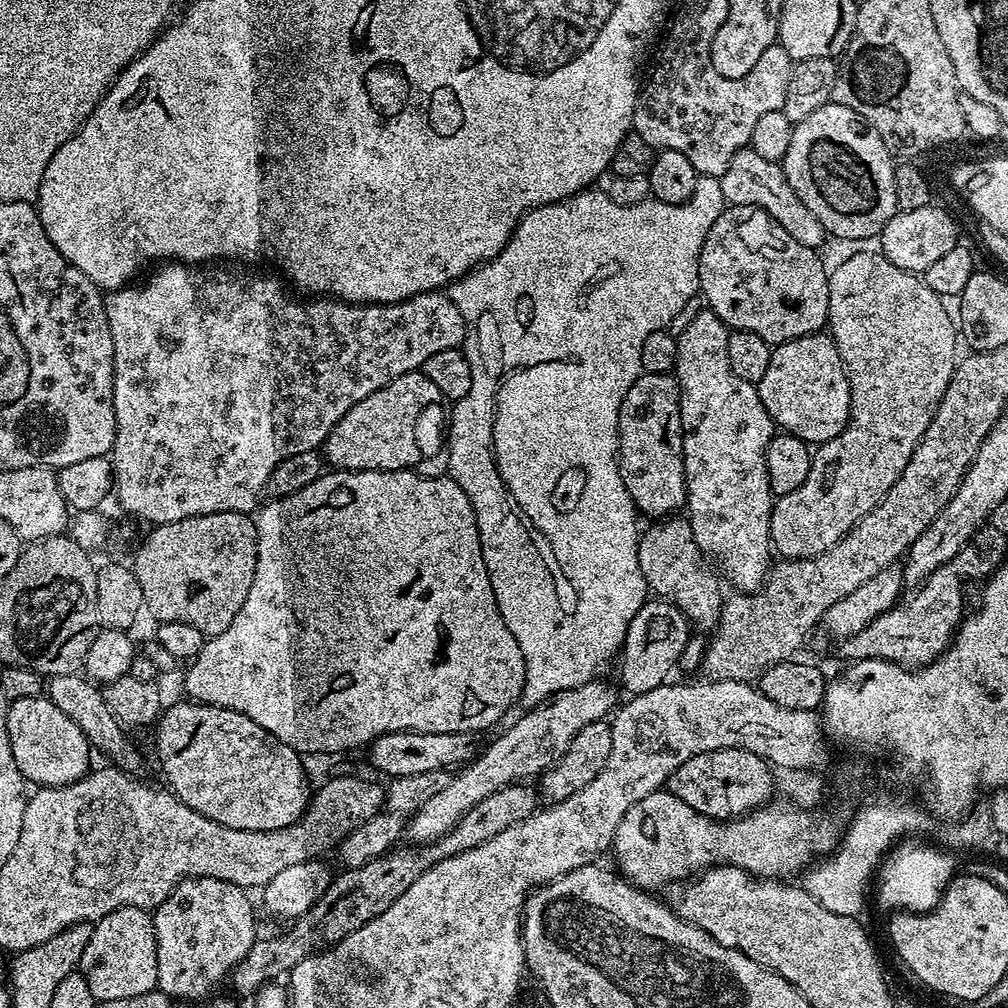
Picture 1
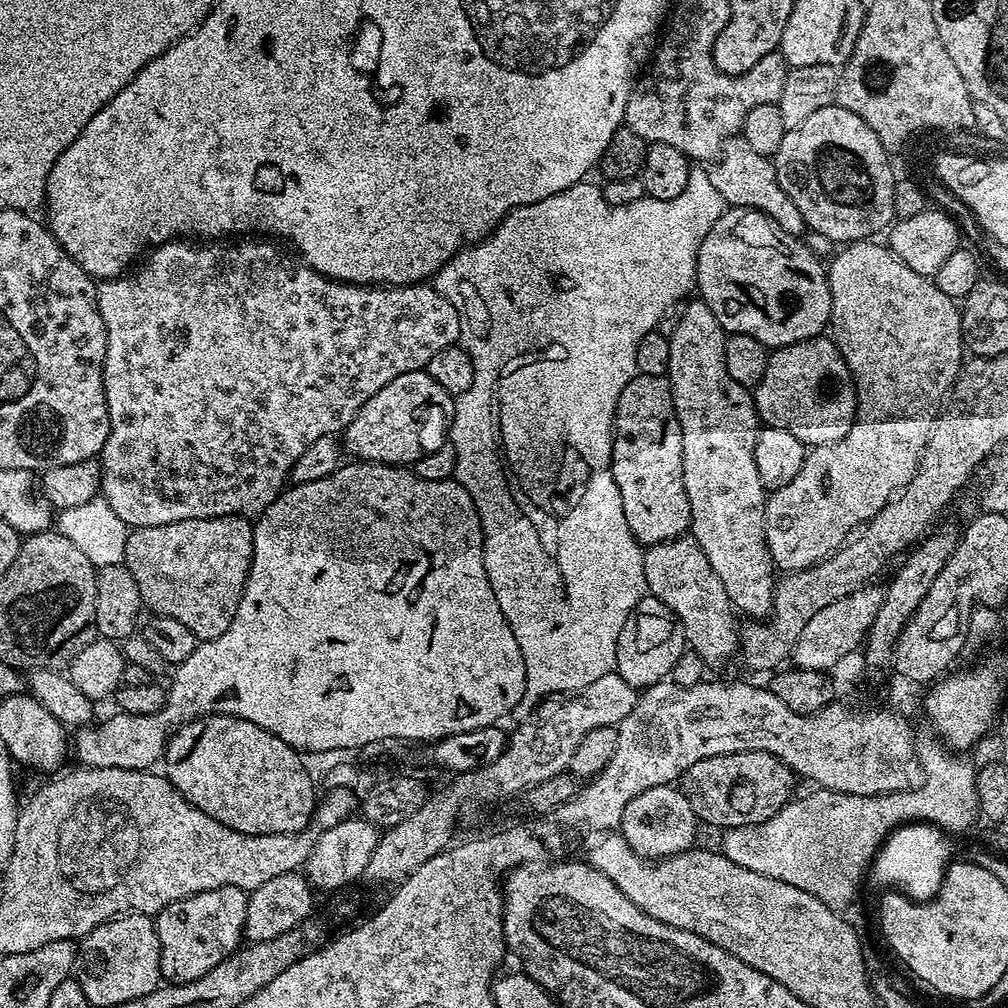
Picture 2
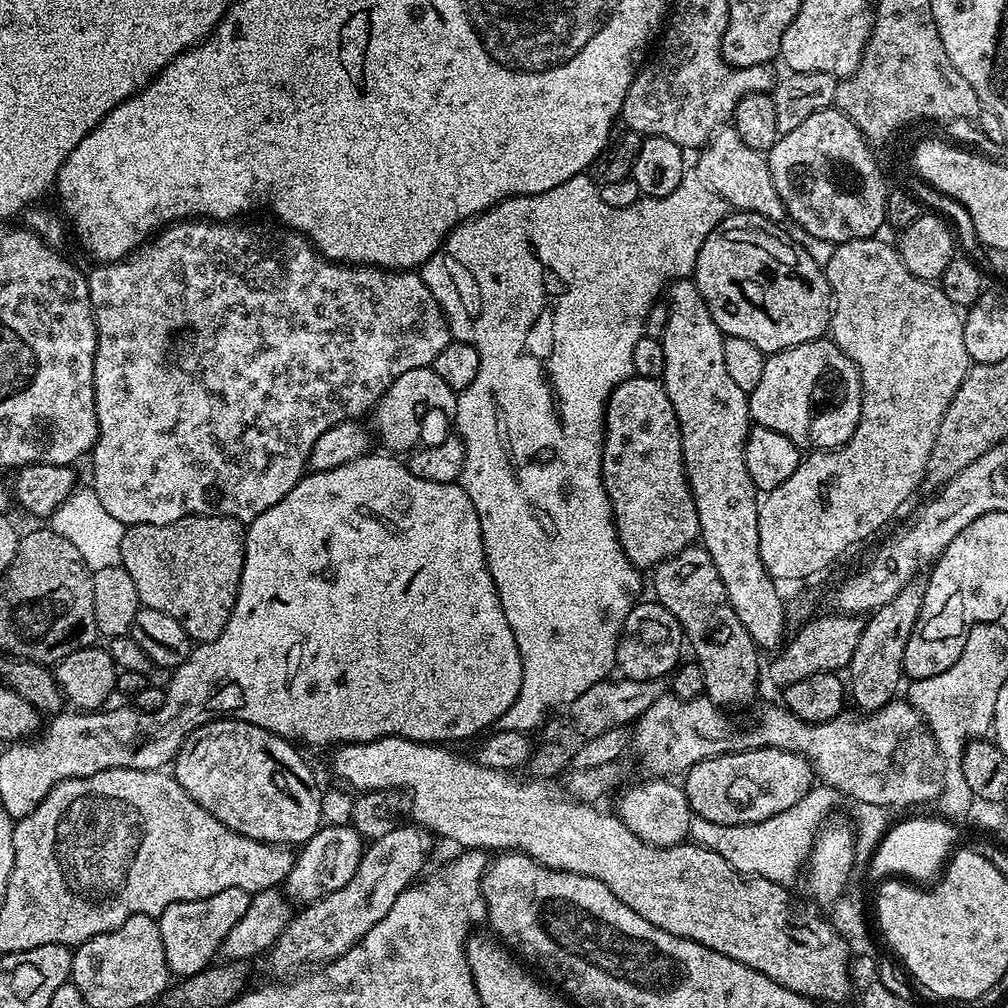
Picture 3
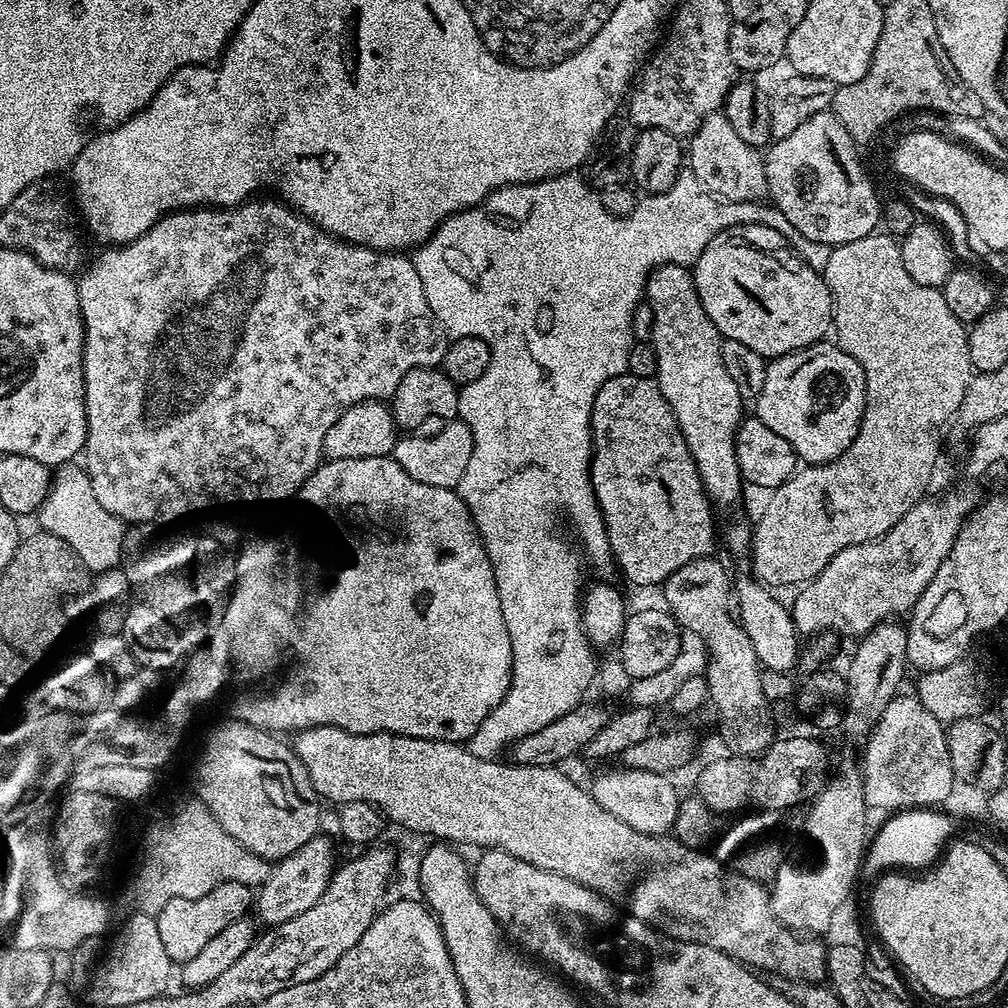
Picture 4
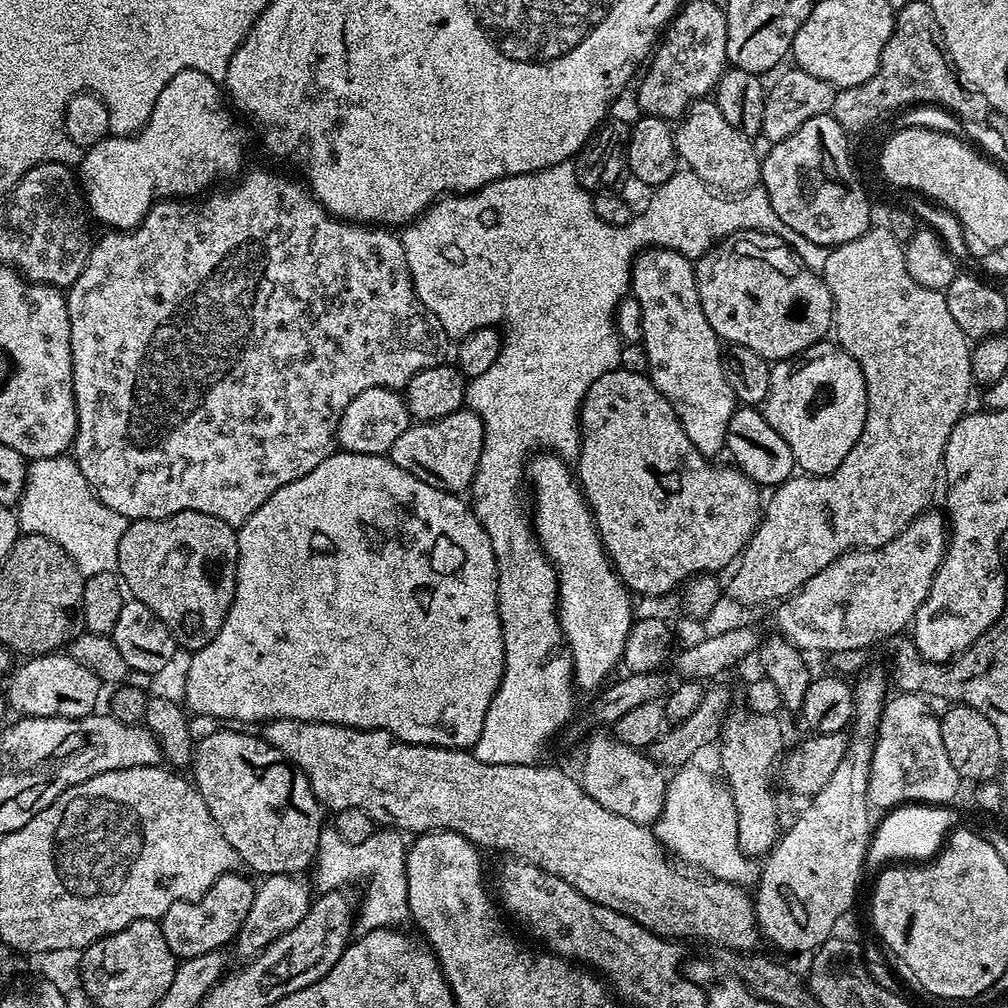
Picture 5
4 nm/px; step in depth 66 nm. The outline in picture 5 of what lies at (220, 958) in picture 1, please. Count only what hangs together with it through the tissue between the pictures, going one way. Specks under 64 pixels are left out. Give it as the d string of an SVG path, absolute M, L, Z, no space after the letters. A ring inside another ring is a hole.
M229 874L218 878L200 900L183 900L172 904L170 910L160 917L158 923L166 938L166 946L180 960L189 960L207 952L223 949L223 944L231 945L240 932L246 914L250 914L250 902L254 902L256 889L253 881L241 874Z

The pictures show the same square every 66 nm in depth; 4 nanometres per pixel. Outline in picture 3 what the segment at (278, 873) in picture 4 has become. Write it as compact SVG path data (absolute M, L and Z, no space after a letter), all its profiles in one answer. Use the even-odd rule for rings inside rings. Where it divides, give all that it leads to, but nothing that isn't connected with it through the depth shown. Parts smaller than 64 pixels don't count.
M325 823L305 844L299 845L295 853L292 869L282 885L289 901L307 906L321 900L323 896L334 894L334 890L342 890L342 886L346 886L346 882L350 882L354 876L365 847L364 837L353 830L351 823Z

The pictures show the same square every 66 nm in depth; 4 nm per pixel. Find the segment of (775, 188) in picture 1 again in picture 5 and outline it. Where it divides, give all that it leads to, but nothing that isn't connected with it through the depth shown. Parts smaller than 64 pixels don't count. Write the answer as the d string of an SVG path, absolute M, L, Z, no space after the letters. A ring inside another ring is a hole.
M705 98L693 100L682 119L675 125L676 133L676 154L681 161L686 163L687 171L694 173L703 184L720 194L739 194L749 192L750 189L760 184L760 166L762 163L761 153L756 153L753 141L746 134L734 130L726 118L722 118L722 110L718 110L715 99Z

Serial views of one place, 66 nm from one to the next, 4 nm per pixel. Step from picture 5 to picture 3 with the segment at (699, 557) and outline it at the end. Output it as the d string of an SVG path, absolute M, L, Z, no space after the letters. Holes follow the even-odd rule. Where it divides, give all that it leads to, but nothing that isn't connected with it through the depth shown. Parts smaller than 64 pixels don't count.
M633 374L608 395L608 405L604 408L602 470L604 488L608 491L612 503L612 515L616 517L616 533L620 539L620 546L626 558L630 558L630 562L637 568L655 569L657 564L670 559L683 548L693 547L697 543L700 523L692 491L688 489L688 476L684 473L678 418L660 380Z

